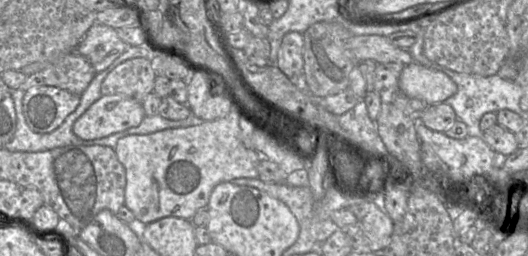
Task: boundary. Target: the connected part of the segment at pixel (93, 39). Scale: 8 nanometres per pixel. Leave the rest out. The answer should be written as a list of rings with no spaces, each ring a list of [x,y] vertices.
[[[95,22],[75,50],[88,59],[96,73],[100,73],[109,67],[128,47],[119,38],[116,29]]]

